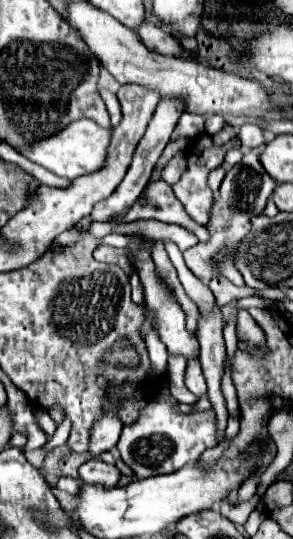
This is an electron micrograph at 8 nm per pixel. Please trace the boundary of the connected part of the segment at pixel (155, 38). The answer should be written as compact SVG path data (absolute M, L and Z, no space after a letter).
M150 22L140 26L140 30L136 34L142 38L142 42L146 42L148 48L156 50L158 54L164 54L164 56L184 56L186 54L184 46L178 42L178 38L172 38L172 34L164 32L160 26L154 26Z

